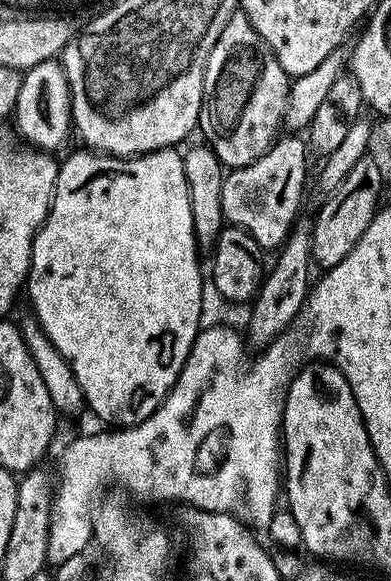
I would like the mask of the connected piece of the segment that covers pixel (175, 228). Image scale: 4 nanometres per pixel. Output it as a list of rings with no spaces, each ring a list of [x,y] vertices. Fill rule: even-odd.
[[[78,148],[75,154],[68,155],[64,160],[61,159],[58,179],[54,185],[54,201],[50,203],[50,213],[46,216],[46,223],[38,229],[38,234],[34,238],[28,275],[30,302],[34,305],[33,317],[37,318],[38,323],[44,328],[48,340],[56,344],[64,360],[68,360],[72,372],[76,372],[76,380],[80,384],[88,410],[91,410],[96,417],[111,422],[109,425],[114,428],[140,424],[148,420],[148,416],[152,416],[156,408],[160,408],[160,404],[176,384],[188,360],[188,352],[203,325],[202,266],[198,263],[200,247],[194,236],[189,186],[185,180],[182,161],[183,155],[174,148],[153,150],[151,154],[139,154],[132,158],[116,158],[113,154]]]

